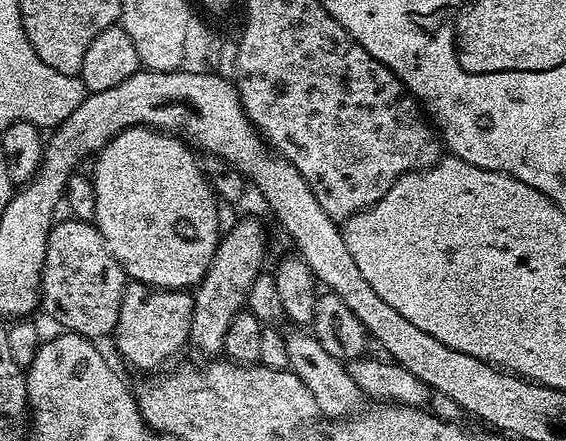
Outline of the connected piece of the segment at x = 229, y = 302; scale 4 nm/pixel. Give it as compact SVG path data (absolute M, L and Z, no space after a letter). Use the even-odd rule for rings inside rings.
M251 217L237 222L228 233L226 230L220 236L205 275L193 289L195 302L189 338L192 346L195 344L199 349L222 350L225 331L229 331L233 319L246 306L249 287L253 287L253 279L257 279L264 268L263 248L266 245L267 237L263 234L262 223Z

